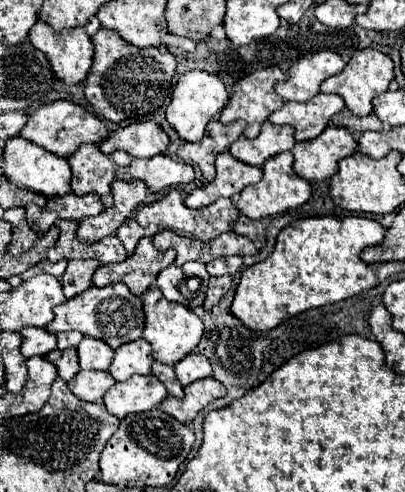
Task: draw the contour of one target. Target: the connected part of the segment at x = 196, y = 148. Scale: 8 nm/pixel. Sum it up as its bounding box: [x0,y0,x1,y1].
[178,120,246,182]

